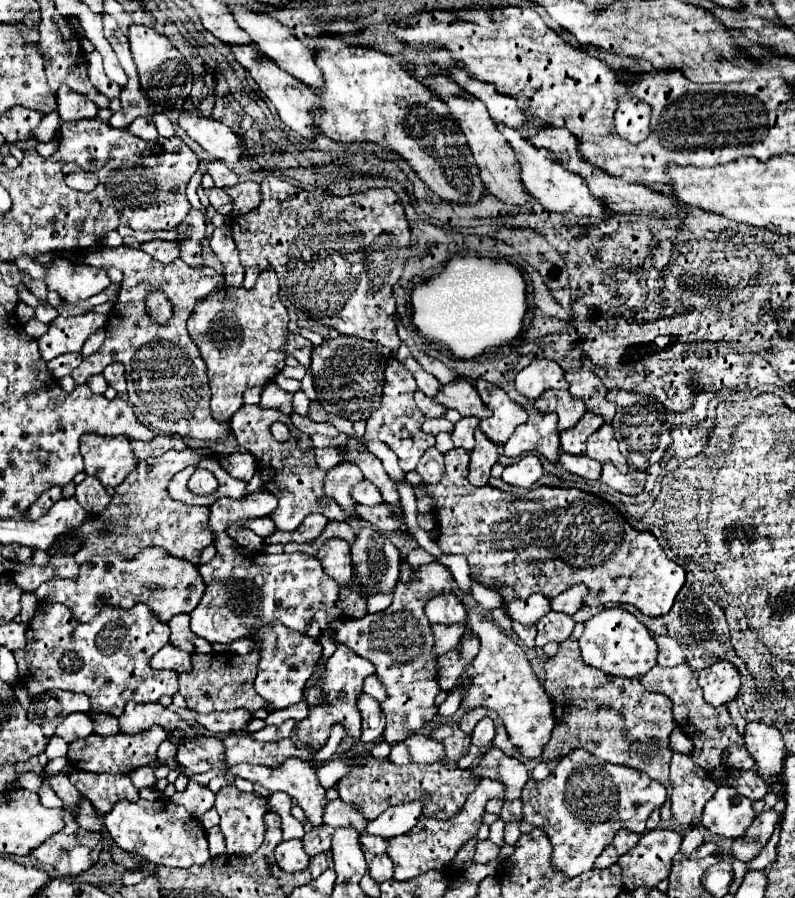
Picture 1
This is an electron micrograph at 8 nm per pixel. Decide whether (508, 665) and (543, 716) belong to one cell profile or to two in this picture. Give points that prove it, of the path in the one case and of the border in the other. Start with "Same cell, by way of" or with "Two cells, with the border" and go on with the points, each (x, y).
Same cell, by way of (528, 684)

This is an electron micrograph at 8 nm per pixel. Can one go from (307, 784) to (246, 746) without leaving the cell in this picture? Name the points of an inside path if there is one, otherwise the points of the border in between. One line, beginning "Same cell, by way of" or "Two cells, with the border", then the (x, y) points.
Two cells, with the border (264, 765), (279, 767), (284, 761), (286, 761), (287, 758), (290, 757), (299, 757), (303, 760), (311, 761)

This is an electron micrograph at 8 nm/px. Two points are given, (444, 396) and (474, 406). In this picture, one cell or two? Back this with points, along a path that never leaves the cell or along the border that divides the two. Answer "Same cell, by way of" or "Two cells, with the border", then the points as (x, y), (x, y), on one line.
Same cell, by way of (460, 401)

